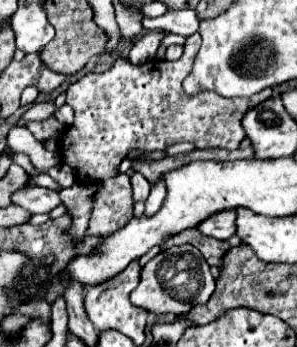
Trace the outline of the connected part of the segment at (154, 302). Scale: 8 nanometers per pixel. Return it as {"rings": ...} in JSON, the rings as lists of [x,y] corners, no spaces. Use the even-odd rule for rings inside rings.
{"rings":[[[182,244],[182,246],[172,246],[164,252],[158,252],[140,272],[140,284],[130,296],[130,302],[154,312],[154,314],[164,314],[164,312],[174,312],[182,314],[188,312],[194,304],[204,304],[214,292],[214,276],[210,272],[208,262],[200,254],[200,250],[192,244]]]}

